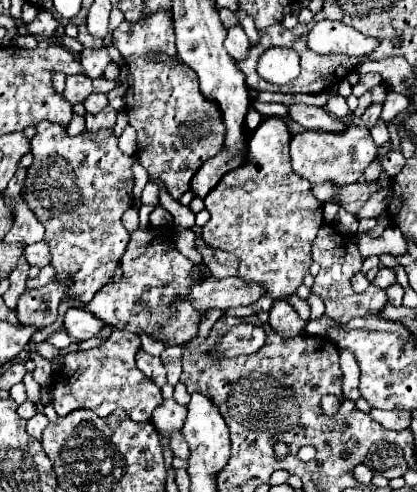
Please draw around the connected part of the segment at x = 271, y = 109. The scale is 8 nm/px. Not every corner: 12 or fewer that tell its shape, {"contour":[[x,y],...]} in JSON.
{"contour":[[260,103],[254,107],[266,117],[288,117],[288,107],[280,103]]}

